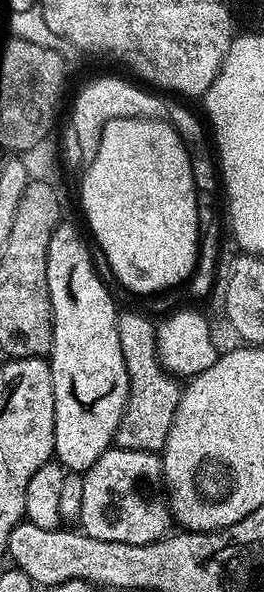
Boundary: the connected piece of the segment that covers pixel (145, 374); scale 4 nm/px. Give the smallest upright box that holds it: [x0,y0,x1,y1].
[114,313,180,451]

